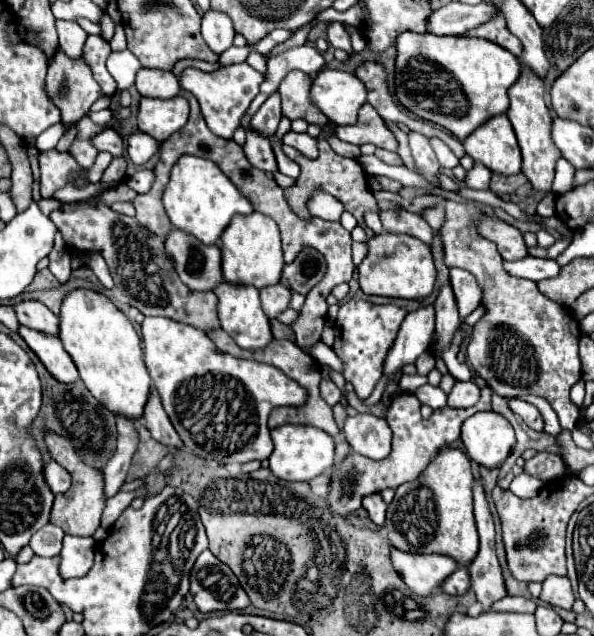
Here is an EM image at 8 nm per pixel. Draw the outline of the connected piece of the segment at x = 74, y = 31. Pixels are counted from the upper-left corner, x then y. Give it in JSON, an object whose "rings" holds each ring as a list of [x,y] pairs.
{"rings":[[[56,20],[56,30],[58,30],[58,38],[62,44],[62,50],[68,56],[80,56],[84,42],[86,42],[86,32],[80,28],[80,24],[76,22],[66,22],[66,20]]]}

